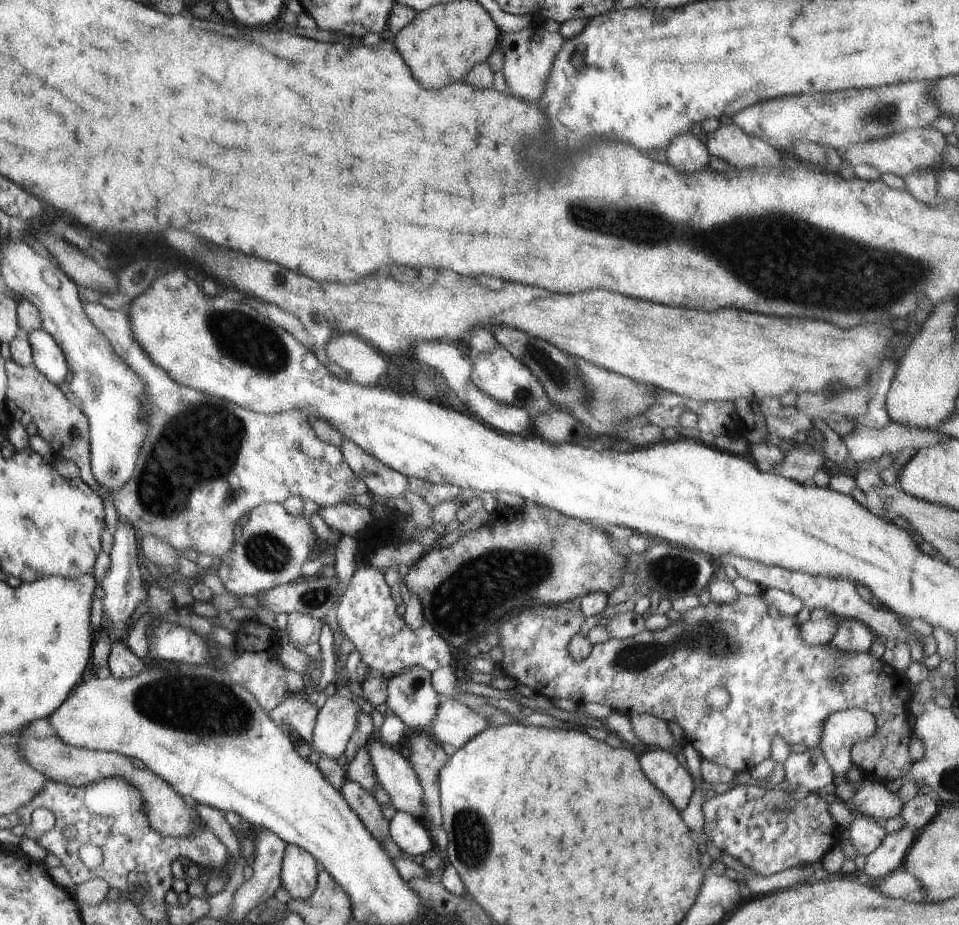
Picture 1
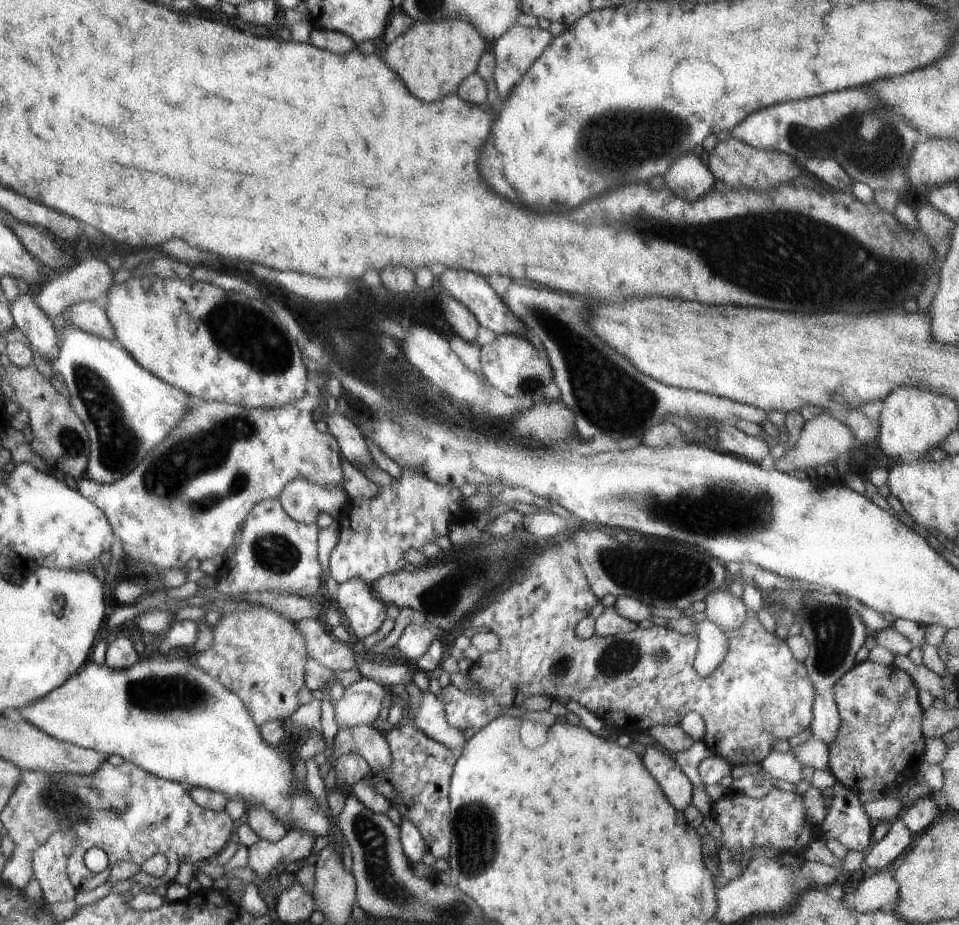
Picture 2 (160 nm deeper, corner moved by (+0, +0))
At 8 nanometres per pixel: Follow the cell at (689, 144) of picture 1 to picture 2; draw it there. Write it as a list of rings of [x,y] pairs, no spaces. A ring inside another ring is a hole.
[[[692,152],[675,159],[664,176],[664,186],[680,198],[700,198],[714,190],[713,174]]]

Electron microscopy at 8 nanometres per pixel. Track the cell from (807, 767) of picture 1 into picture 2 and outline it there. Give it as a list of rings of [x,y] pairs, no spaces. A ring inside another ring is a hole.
[[[771,753],[761,762],[763,772],[768,772],[775,782],[782,786],[793,787],[802,781],[803,766],[792,753]]]

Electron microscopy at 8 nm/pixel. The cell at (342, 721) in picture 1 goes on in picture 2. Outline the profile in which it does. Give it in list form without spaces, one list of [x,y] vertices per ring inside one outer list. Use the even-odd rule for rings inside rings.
[[[362,677],[355,685],[345,689],[341,700],[333,702],[337,726],[340,728],[354,725],[372,725],[382,710],[382,700],[387,693],[387,688],[382,683]]]

